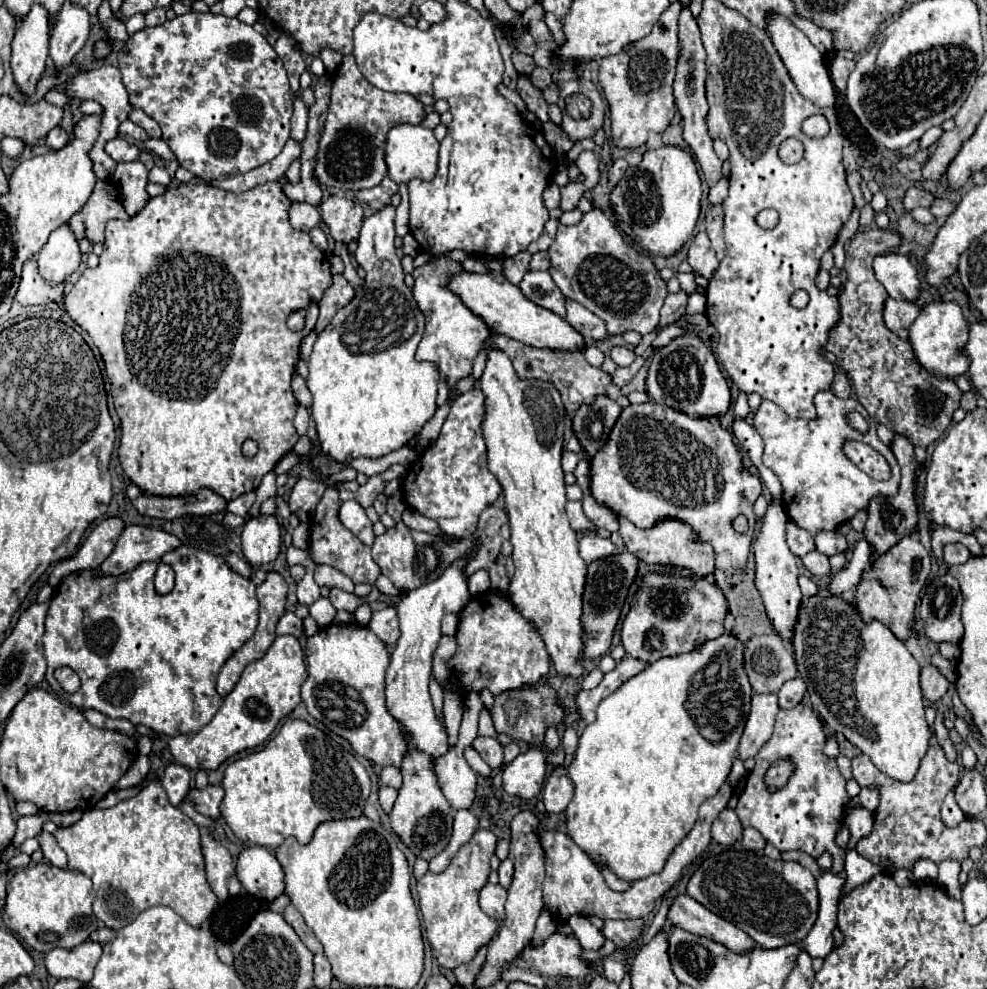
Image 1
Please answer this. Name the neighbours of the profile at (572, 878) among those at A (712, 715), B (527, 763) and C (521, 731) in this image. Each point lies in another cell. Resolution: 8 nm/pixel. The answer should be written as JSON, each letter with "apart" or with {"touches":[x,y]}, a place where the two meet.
{"A":{"touches":[682,838]},"B":"apart","C":"apart"}

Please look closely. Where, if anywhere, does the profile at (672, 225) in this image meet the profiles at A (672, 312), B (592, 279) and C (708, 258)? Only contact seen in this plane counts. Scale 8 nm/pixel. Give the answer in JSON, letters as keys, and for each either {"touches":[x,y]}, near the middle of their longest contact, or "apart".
{"A":"apart","B":{"touches":[620,232]},"C":{"touches":[693,234]}}

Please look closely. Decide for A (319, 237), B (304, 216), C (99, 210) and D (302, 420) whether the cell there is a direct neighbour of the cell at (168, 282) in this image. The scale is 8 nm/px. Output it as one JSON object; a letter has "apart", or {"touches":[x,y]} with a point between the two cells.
{"A":{"touches":[315,245]},"B":{"touches":[290,222]},"C":{"touches":[108,222]},"D":{"touches":[293,422]}}

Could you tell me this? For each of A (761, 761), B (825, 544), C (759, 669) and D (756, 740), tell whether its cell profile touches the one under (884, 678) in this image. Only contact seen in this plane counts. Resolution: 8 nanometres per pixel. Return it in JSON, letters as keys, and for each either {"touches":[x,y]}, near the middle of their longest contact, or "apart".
{"A":{"touches":[820,717]},"B":"apart","C":{"touches":[794,660]},"D":"apart"}

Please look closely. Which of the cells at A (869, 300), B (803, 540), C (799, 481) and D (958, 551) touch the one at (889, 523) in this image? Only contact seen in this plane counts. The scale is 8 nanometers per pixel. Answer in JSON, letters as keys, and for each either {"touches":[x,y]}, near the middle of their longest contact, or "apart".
{"A":{"touches":[905,437]},"B":"apart","C":{"touches":[899,479]},"D":"apart"}

